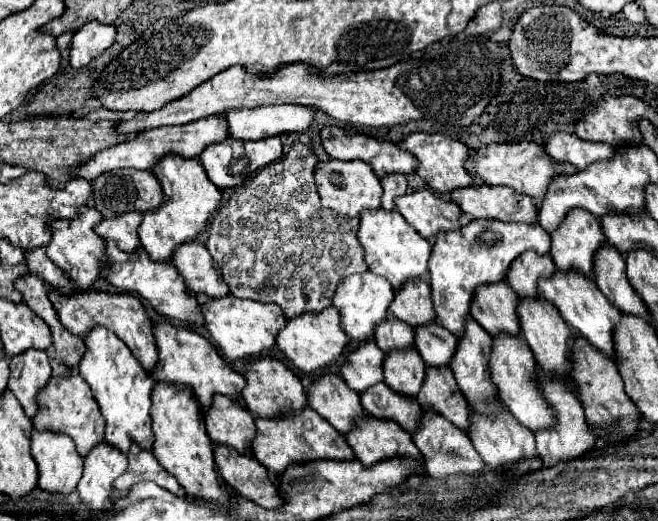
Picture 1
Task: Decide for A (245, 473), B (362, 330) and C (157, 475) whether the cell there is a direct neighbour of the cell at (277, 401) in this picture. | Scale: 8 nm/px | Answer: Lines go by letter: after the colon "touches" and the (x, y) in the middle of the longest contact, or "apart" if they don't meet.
A: apart
B: apart
C: apart

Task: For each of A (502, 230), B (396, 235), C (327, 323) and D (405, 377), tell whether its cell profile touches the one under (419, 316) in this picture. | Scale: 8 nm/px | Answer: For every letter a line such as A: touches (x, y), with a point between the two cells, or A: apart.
A: touches (431, 298)
B: touches (410, 278)
C: apart
D: apart

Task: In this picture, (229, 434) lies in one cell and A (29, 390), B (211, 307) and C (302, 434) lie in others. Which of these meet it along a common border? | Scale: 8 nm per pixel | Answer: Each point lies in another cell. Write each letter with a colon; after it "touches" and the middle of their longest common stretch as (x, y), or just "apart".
A: apart
B: apart
C: touches (254, 434)

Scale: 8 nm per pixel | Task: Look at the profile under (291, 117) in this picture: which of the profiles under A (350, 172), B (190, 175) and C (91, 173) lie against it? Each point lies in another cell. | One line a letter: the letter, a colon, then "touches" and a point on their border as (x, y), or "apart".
A: apart
B: apart
C: touches (226, 124)

